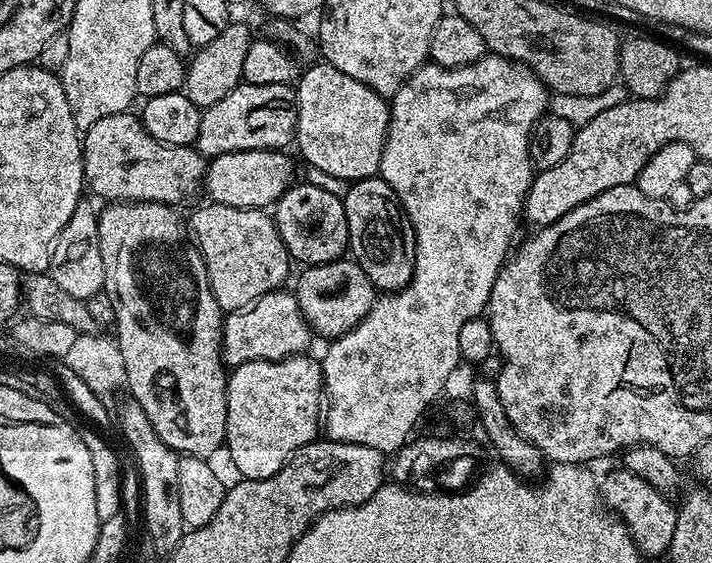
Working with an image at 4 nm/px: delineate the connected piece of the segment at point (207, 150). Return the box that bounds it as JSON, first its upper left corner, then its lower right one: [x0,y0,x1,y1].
[195,83,296,158]

